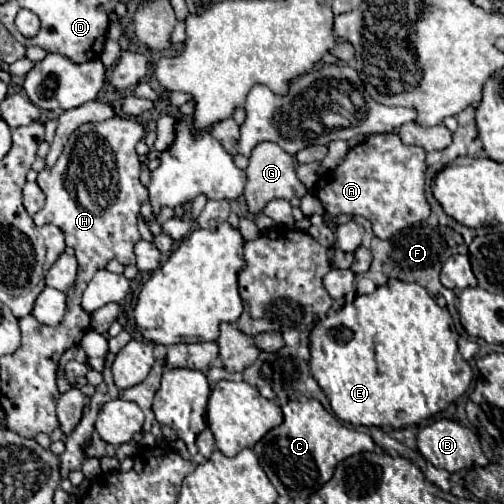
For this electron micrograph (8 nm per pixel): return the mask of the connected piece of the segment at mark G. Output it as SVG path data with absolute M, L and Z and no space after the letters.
M260 142L252 150L250 164L246 168L246 176L248 176L248 182L246 182L246 188L244 188L244 198L246 198L248 212L252 216L260 214L270 200L276 200L276 198L292 200L294 196L302 198L302 196L306 196L310 192L296 176L294 158L290 154L286 154L284 150L280 150L280 146L276 146L274 142Z

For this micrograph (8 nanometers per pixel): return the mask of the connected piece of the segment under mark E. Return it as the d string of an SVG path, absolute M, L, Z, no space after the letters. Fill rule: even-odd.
M390 278L384 284L376 284L376 290L372 294L358 295L356 300L352 303L345 304L342 309L331 313L330 316L326 316L324 320L320 320L312 334L310 334L310 352L312 352L312 358L310 358L310 372L312 376L316 378L316 382L320 384L320 388L326 392L328 400L330 400L330 406L334 410L334 414L342 420L342 422L348 422L352 426L392 426L392 428L406 428L406 426L416 426L420 424L422 420L442 412L448 408L450 402L454 402L456 398L460 398L468 386L470 386L470 380L472 380L472 368L470 364L460 356L458 352L458 346L456 346L456 340L458 340L458 332L454 328L454 320L450 316L450 312L446 308L440 308L432 296L420 286L420 284L408 284L408 282L402 282L402 280L396 280L396 278ZM346 329L351 330L351 336L346 336Z

